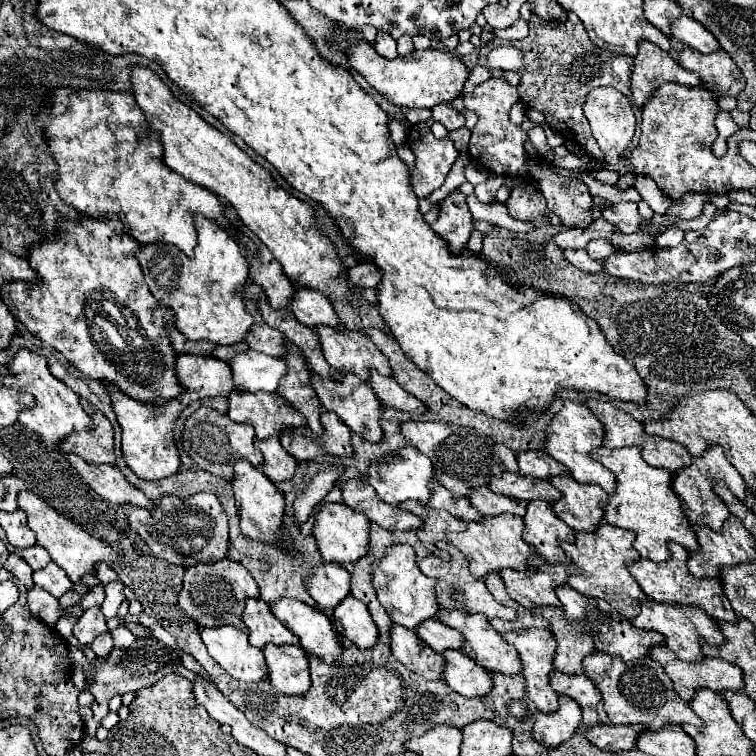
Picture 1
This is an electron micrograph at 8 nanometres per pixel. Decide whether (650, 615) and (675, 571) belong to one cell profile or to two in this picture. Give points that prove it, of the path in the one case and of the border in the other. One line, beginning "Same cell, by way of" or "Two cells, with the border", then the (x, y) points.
Two cells, with the border (650, 598), (653, 601), (664, 604), (700, 607), (718, 624)

